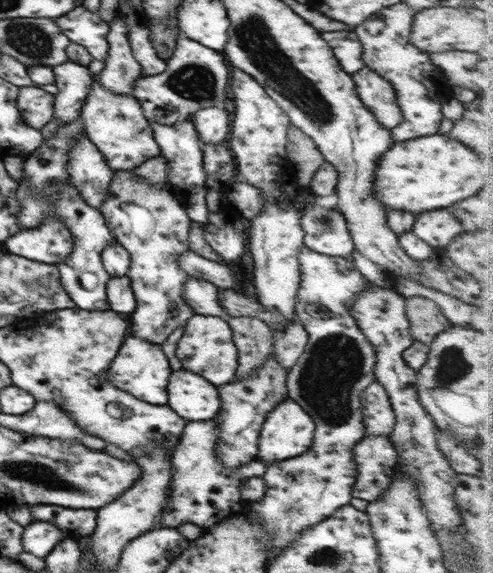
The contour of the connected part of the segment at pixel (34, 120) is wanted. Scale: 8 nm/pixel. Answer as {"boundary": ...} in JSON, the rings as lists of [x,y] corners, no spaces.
{"boundary":[[[35,85],[20,87],[17,108],[24,122],[36,130],[47,125],[54,118],[54,97]]]}

